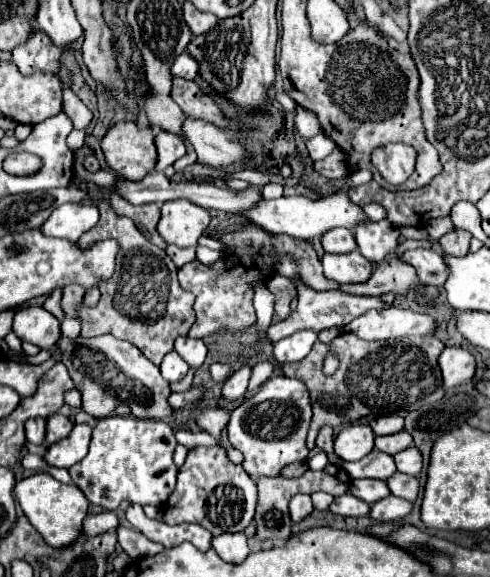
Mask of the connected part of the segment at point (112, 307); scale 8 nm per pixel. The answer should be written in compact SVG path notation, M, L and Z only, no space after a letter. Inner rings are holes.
M86 193L80 205L96 205L100 211L100 221L78 239L78 247L86 251L88 247L92 247L102 239L116 239L120 247L116 255L114 275L98 283L102 293L100 301L94 307L82 307L78 311L82 319L82 335L98 337L110 333L118 339L126 339L132 345L136 345L148 361L160 365L162 357L168 351L172 351L174 339L180 335L188 335L194 323L194 309L192 309L194 295L190 295L178 285L176 267L172 259L166 255L166 251L152 245L128 217L116 215L108 199L96 199L90 197L90 193ZM126 301L136 301L134 311L124 311L122 305ZM156 303L162 303L162 307Z

